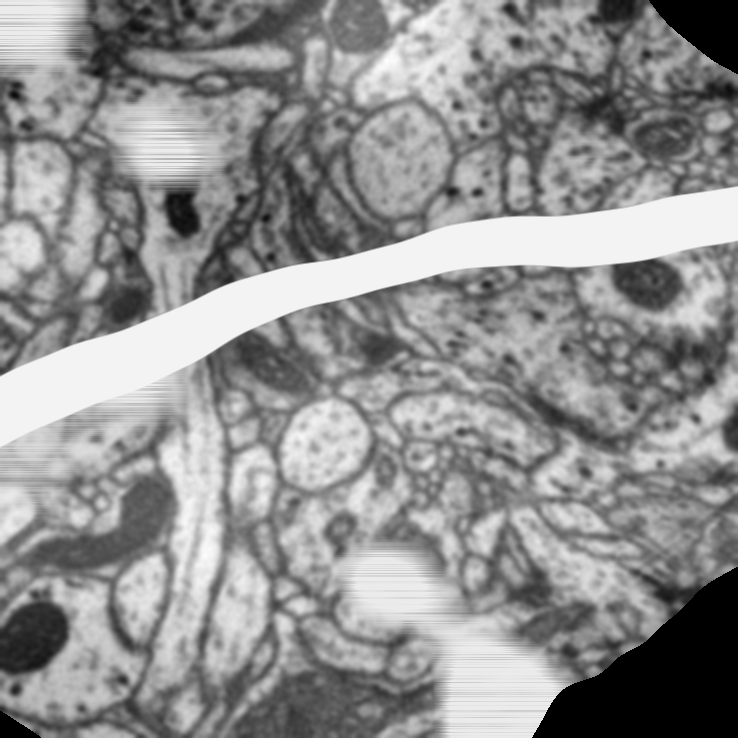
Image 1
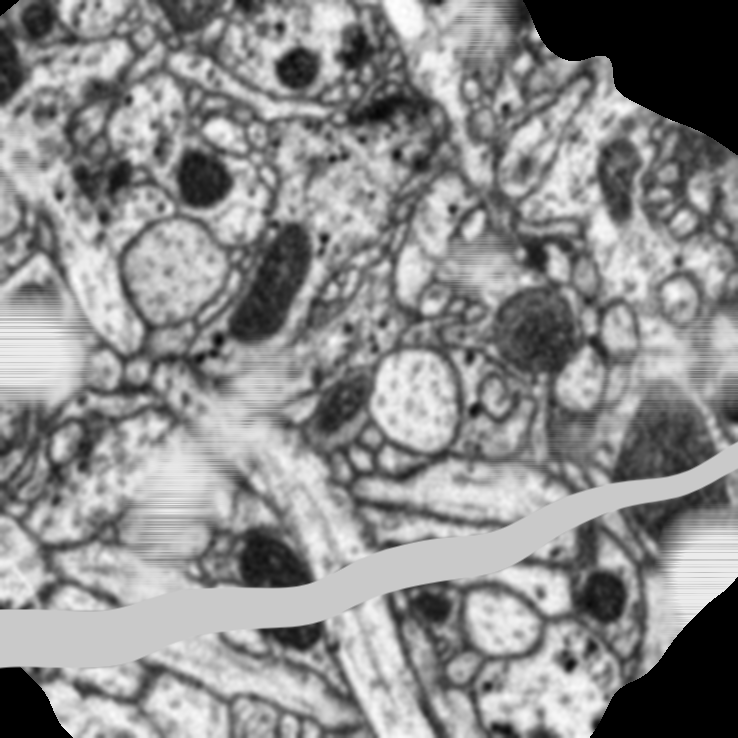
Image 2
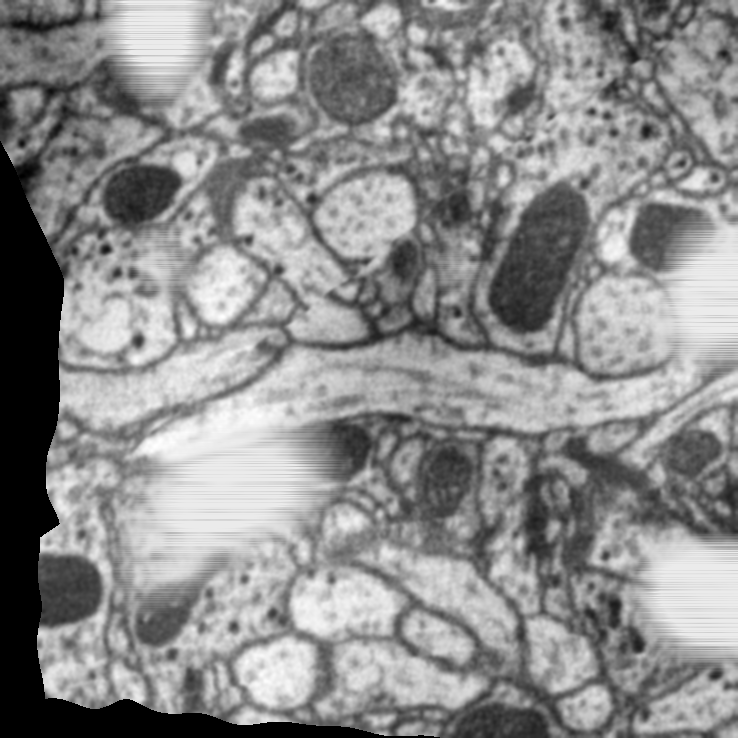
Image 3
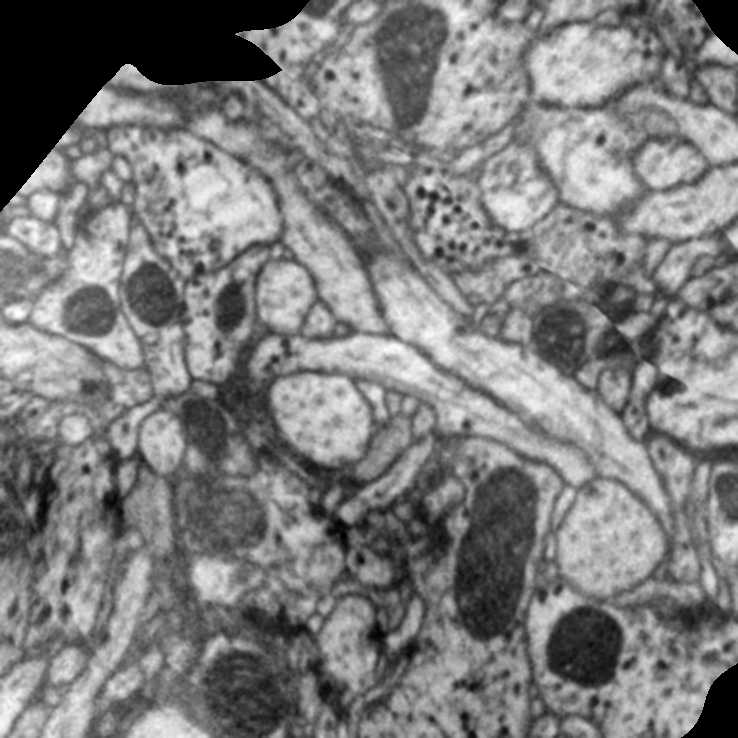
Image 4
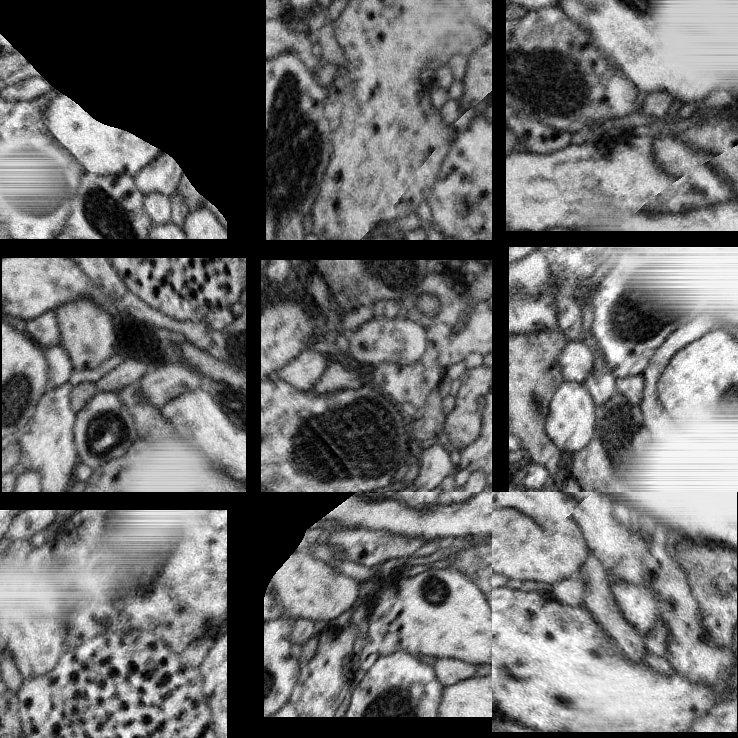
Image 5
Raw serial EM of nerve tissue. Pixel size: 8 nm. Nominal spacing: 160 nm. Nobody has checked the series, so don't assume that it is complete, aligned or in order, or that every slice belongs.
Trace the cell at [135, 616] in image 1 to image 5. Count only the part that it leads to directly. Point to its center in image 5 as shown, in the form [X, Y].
[31, 281]

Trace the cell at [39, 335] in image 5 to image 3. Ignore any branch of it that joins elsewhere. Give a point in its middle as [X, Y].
[277, 304]

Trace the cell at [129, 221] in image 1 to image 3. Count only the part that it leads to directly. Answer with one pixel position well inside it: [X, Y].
[405, 462]

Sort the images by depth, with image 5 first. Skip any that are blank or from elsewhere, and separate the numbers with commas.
5, 4, 3, 2, 1

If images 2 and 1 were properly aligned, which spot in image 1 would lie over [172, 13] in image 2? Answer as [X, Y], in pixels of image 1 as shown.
[652, 122]

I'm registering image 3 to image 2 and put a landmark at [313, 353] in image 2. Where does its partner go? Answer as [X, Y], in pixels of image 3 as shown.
[458, 278]

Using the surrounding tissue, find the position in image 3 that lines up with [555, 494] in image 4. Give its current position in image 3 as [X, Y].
[559, 328]

